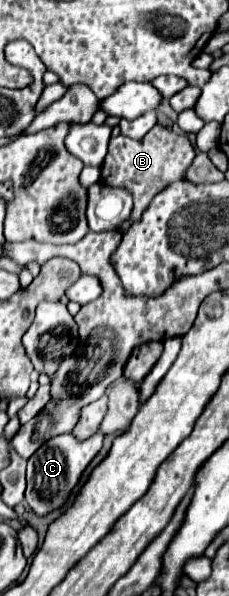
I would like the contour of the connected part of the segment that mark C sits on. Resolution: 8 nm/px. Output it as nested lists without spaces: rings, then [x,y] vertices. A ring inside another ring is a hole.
[[[66,433],[62,437],[54,437],[54,441],[46,441],[46,445],[42,445],[38,449],[38,453],[34,453],[34,457],[28,459],[28,471],[26,471],[26,501],[30,505],[30,509],[38,515],[44,517],[54,509],[60,509],[72,489],[76,487],[76,483],[80,481],[84,469],[88,467],[88,463],[100,453],[102,449],[102,435],[96,433],[94,437],[86,439],[86,441],[74,441],[74,435]]]

